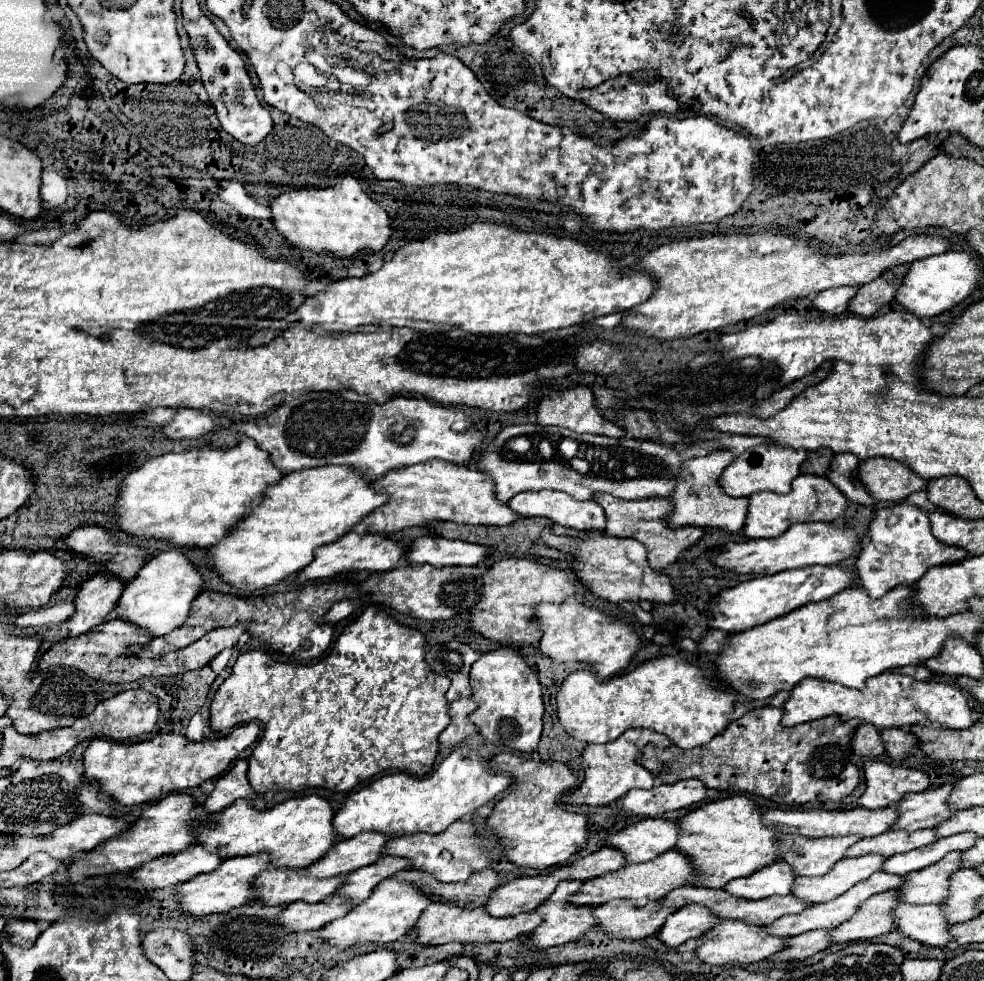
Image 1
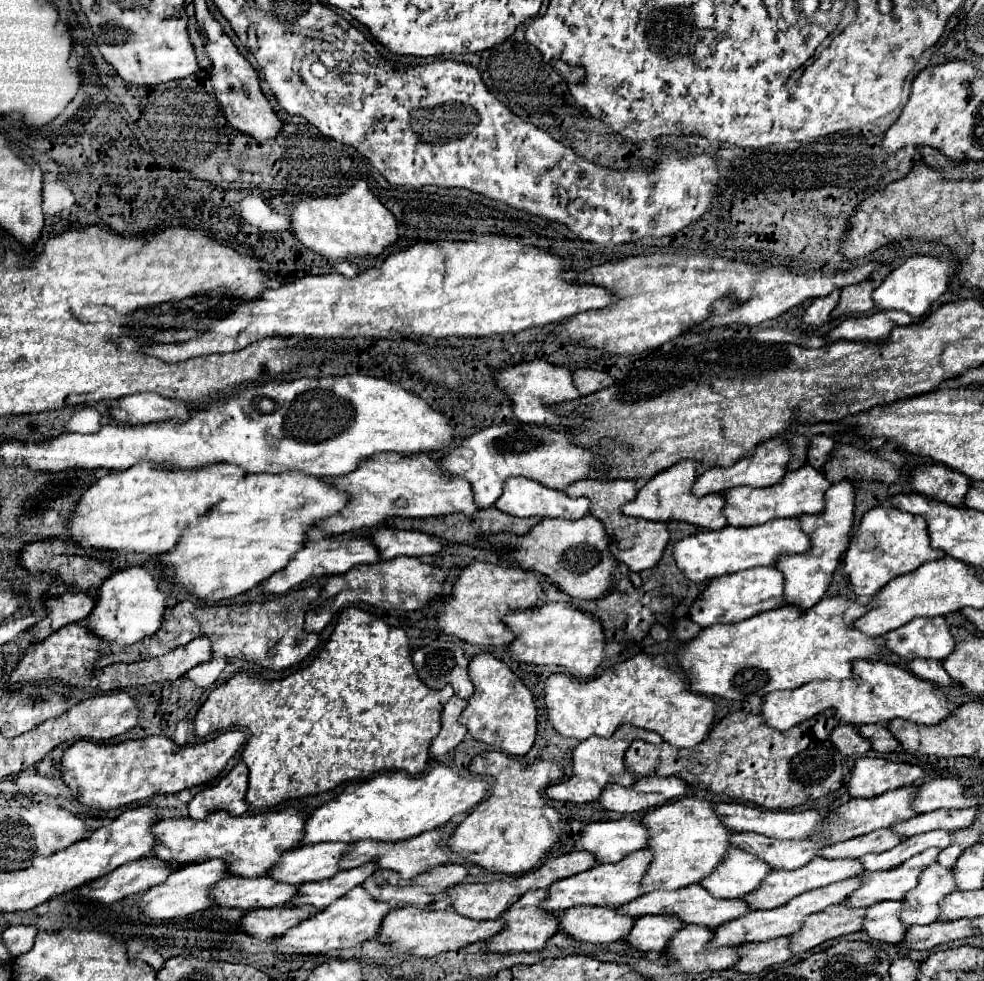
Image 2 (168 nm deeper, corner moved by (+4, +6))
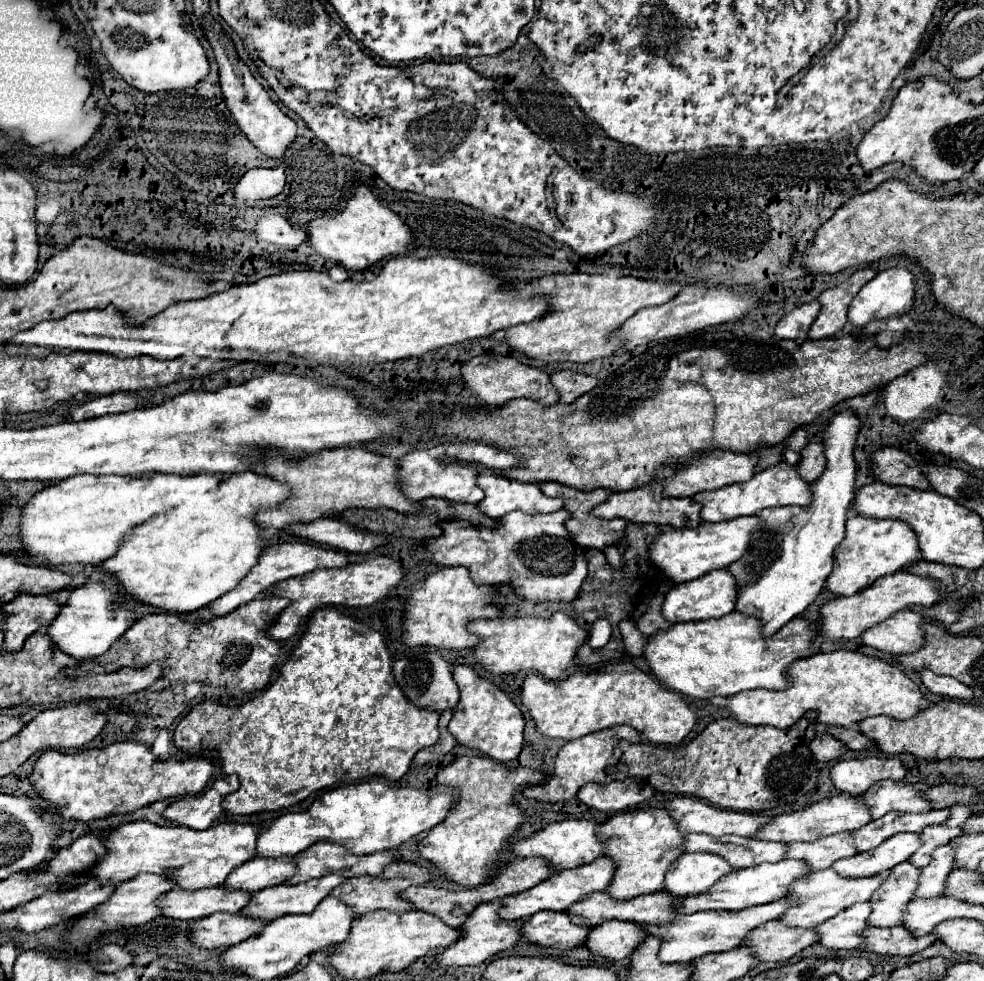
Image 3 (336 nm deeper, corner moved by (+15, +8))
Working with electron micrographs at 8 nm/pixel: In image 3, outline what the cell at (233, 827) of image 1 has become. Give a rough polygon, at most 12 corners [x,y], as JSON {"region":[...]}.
{"region":[[152,822],[108,832],[90,876],[140,872],[186,890],[224,884],[256,856],[262,826]]}

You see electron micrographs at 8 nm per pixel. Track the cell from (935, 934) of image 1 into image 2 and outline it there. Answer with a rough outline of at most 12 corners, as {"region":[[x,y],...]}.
{"region":[[901,902],[867,908],[863,932],[873,942],[899,944],[907,926]]}

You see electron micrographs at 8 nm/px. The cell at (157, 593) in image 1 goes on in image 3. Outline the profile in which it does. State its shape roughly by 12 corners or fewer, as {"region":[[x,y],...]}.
{"region":[[102,582],[72,590],[48,636],[76,660],[102,656],[134,612]]}

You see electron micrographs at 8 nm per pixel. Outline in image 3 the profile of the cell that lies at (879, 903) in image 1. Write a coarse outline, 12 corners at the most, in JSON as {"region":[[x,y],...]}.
{"region":[[780,920],[756,928],[746,946],[762,962],[782,962],[820,940],[814,928]]}

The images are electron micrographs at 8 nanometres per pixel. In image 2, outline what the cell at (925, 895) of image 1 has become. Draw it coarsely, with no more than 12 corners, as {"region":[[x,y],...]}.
{"region":[[937,848],[895,870],[859,874],[863,886],[845,902],[869,908],[903,898],[921,870],[937,860]]}

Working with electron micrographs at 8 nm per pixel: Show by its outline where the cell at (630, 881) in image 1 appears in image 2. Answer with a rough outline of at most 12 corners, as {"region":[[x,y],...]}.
{"region":[[643,848],[549,886],[541,910],[623,906],[641,896]]}

